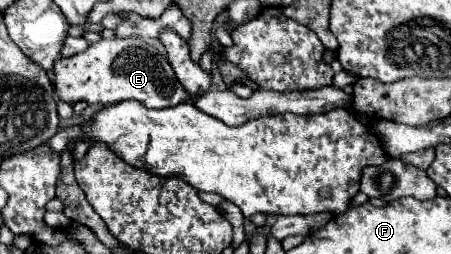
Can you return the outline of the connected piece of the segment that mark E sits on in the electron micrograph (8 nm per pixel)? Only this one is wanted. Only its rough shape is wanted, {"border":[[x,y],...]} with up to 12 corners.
{"border":[[140,38],[58,58],[58,98],[168,108],[190,96]]}

